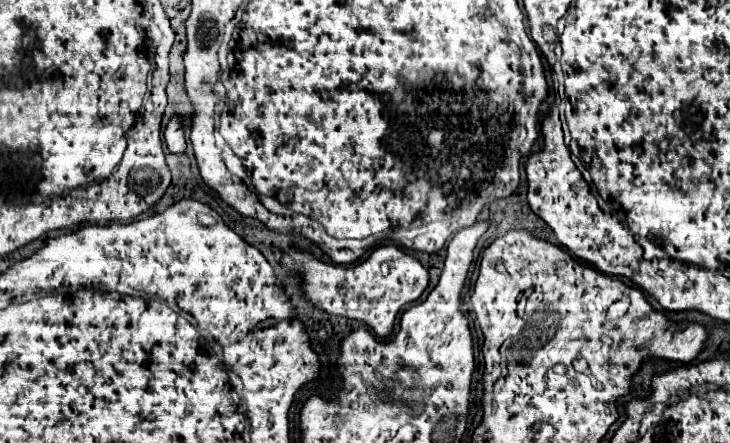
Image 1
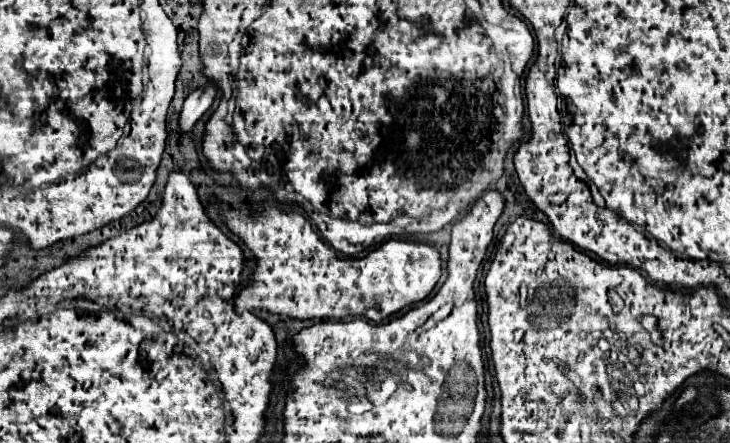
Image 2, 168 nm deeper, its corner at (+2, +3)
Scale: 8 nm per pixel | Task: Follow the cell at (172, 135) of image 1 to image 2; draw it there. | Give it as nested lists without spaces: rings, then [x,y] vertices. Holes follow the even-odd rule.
[[[204,85],[204,87],[192,91],[184,99],[184,107],[182,107],[180,117],[178,117],[178,127],[182,133],[188,133],[194,127],[194,123],[210,109],[214,97],[216,97],[216,87]]]

